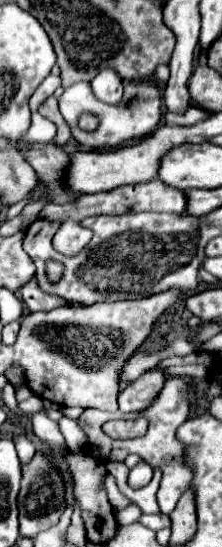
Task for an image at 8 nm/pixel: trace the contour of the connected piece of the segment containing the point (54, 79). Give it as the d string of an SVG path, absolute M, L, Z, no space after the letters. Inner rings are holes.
M49 75L49 77L39 85L39 89L33 93L33 97L31 97L31 101L29 101L29 109L35 113L35 111L39 109L39 105L41 105L49 95L53 95L59 85L61 85L61 79L59 79L57 75Z

